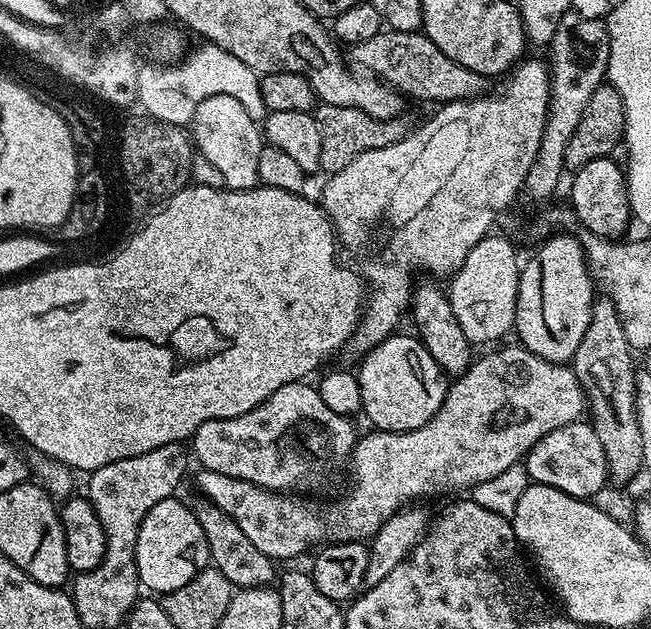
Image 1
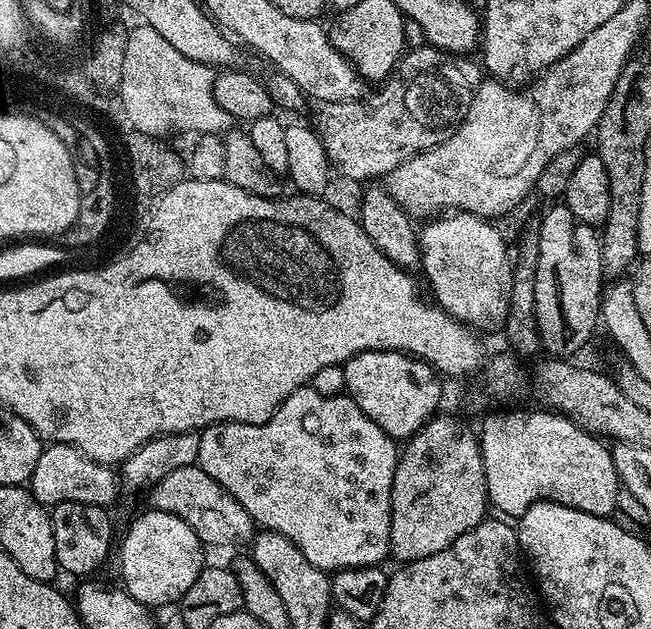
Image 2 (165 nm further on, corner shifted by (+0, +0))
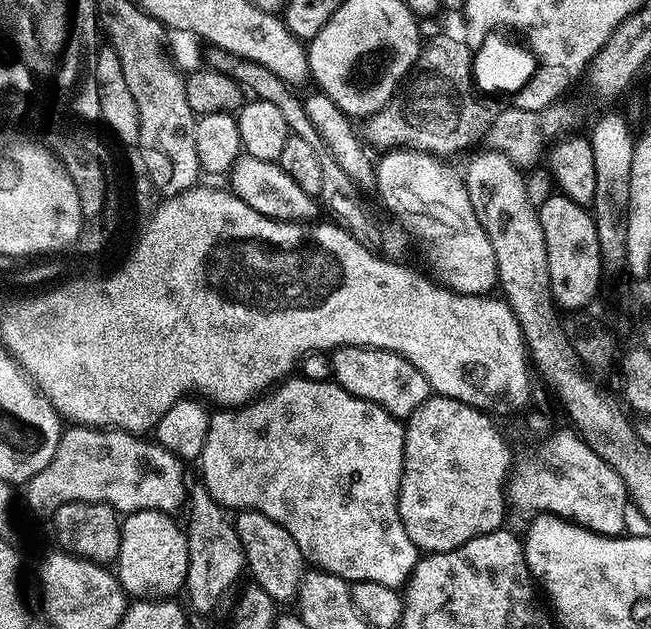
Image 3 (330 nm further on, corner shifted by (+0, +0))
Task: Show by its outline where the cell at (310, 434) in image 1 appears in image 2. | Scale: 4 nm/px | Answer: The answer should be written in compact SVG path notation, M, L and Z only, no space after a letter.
M305 386L294 394L290 394L290 398L286 398L286 402L282 402L282 406L278 406L278 410L266 422L261 424L211 424L209 428L199 433L199 437L196 460L198 467L206 470L206 474L210 474L214 482L218 482L218 486L222 486L227 492L234 494L238 502L242 502L242 510L250 514L253 525L290 538L290 542L294 542L298 550L306 554L306 562L310 562L314 567L321 568L323 572L329 574L342 568L371 568L379 565L383 556L389 555L392 487L398 463L398 444L391 436L385 434L382 426L370 422L370 418L362 414L362 410L352 401L351 396L347 394L323 396L315 392L311 386Z

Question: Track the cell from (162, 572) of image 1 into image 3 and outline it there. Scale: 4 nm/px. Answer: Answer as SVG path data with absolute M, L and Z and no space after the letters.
M129 512L120 525L120 554L114 561L120 587L132 598L172 598L188 578L188 538L166 512Z

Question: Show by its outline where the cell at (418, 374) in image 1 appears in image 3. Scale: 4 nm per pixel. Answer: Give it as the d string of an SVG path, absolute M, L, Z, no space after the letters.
M338 348L331 353L332 374L335 383L341 384L350 394L358 398L366 398L378 406L382 406L390 415L397 418L407 418L422 402L427 400L430 389L424 375L415 368L406 358L381 348Z

